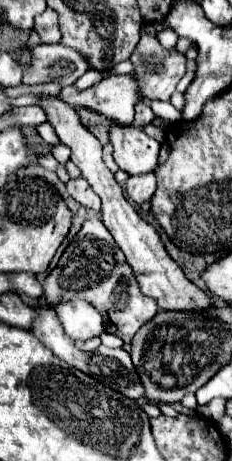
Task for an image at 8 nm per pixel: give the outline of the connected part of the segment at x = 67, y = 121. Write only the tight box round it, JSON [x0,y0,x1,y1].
[39,96,213,312]

